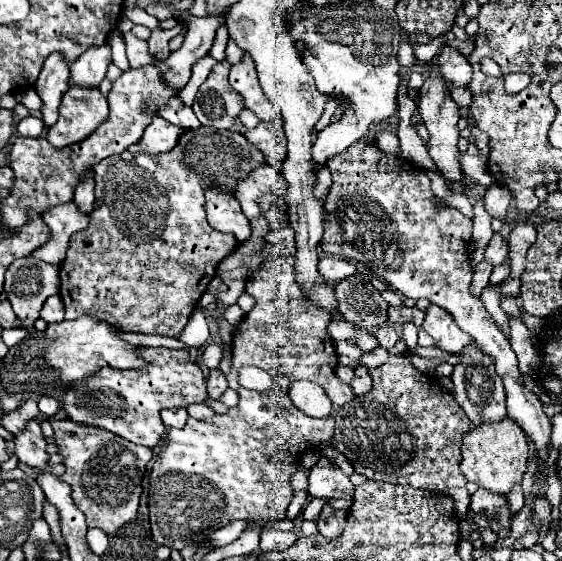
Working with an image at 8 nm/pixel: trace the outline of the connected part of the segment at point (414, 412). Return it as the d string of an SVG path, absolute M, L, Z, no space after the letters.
M389 356L379 368L369 368L373 378L371 392L347 402L335 414L335 448L347 456L355 472L369 480L381 480L391 484L407 484L413 488L447 490L465 486L467 480L461 476L461 436L469 430L471 420L459 408L457 400L449 396L441 384L429 374L419 372L405 356Z

